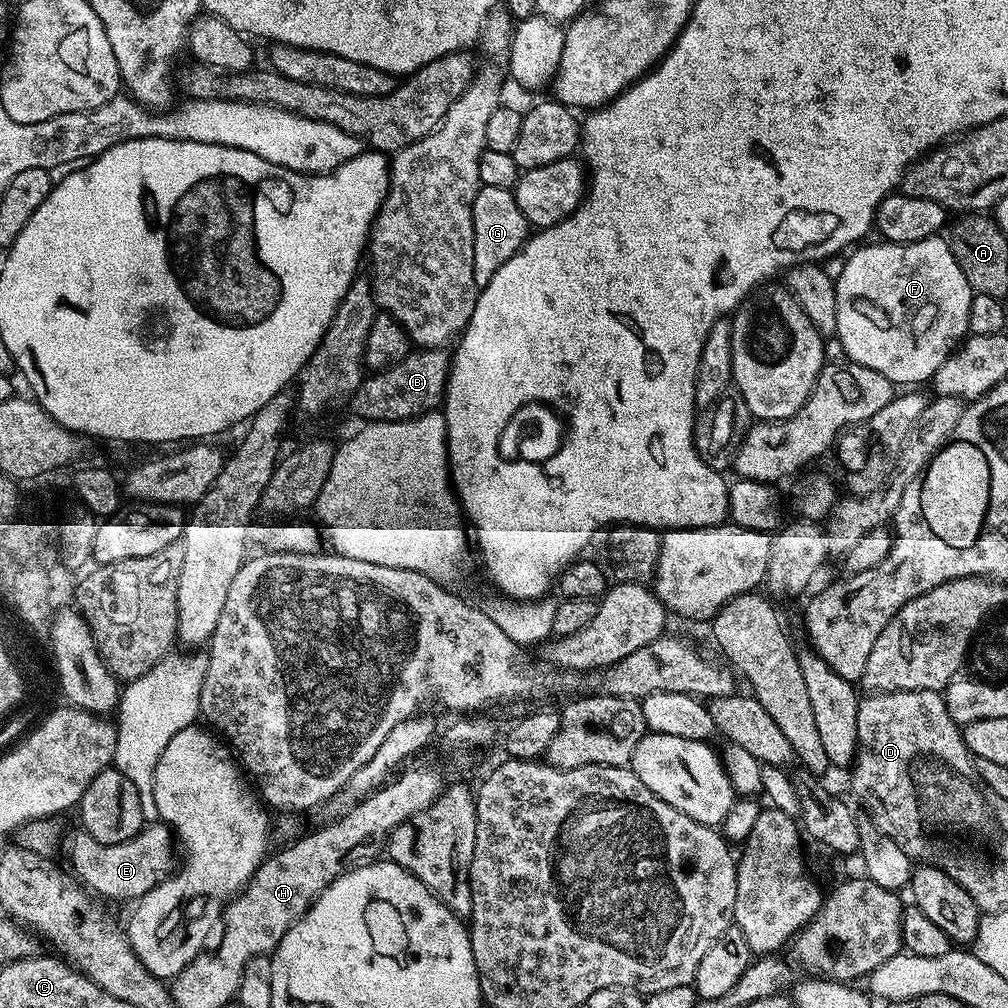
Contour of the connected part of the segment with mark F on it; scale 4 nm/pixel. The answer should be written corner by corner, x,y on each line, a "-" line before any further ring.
943,235
931,236
922,242
910,242
909,244
879,243
865,243
863,246
857,247
847,257
845,269
842,270
842,276
835,281
836,297
838,298
836,336
840,338
843,346
845,346
845,354
851,363
861,364
863,368
869,368
870,370
878,370
878,374
882,374
887,380
892,381
893,385
920,386
923,380
924,383
931,381
932,375
938,370
938,366
942,366
942,362
946,362
948,355
956,351
965,337
969,335
968,319
970,318
970,302
974,293
971,286
966,282
966,274
962,274
962,266
958,266
958,262
954,258
951,243

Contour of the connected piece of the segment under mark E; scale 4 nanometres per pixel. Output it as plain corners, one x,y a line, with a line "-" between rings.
163,822
149,823
140,829
137,836
121,844
100,844
83,830
72,832
69,836
67,833
66,848
67,844
68,860
72,863
73,870
71,871
75,879
85,889
91,890
105,901
135,902
139,900
141,896
154,890
154,886
168,879
178,864
176,861
176,856
178,860
178,848
174,843
174,833

